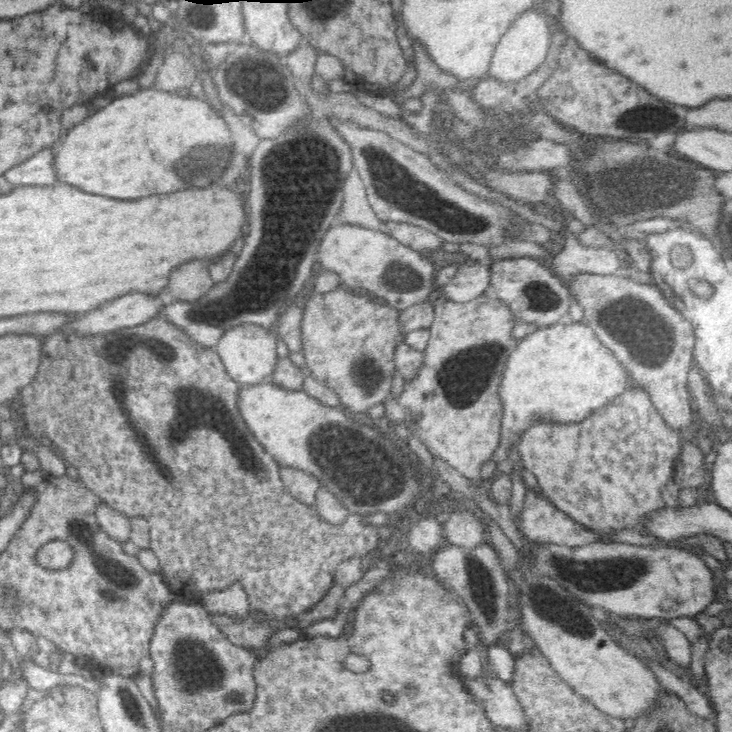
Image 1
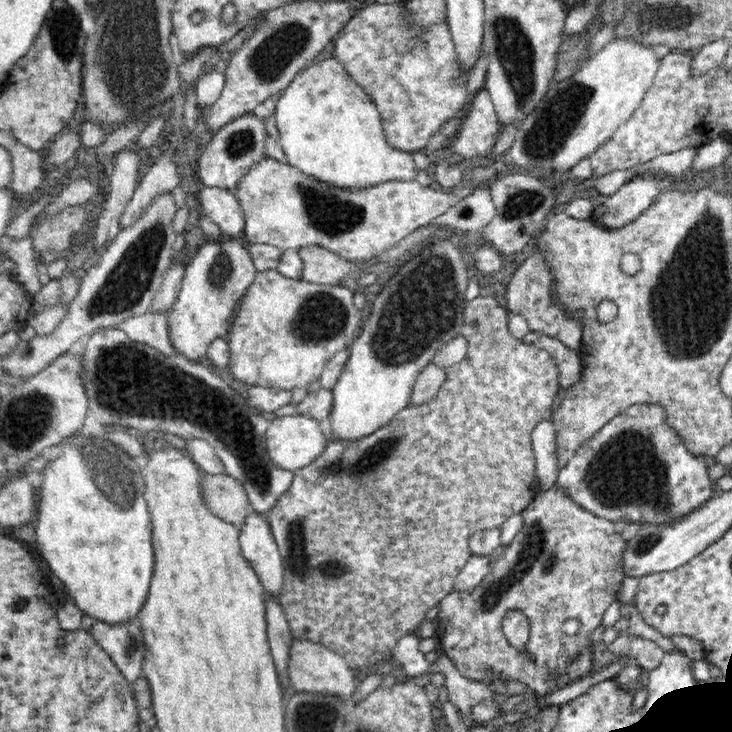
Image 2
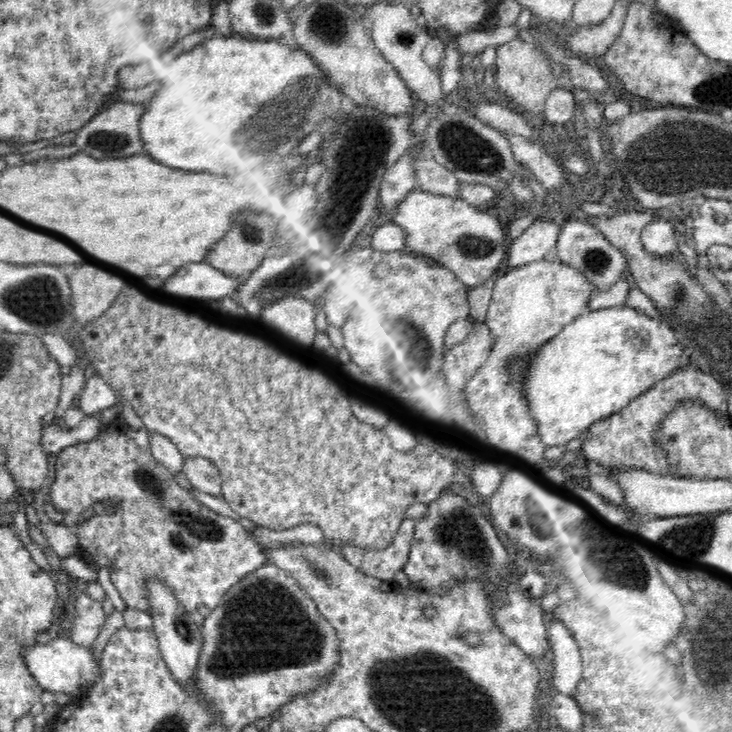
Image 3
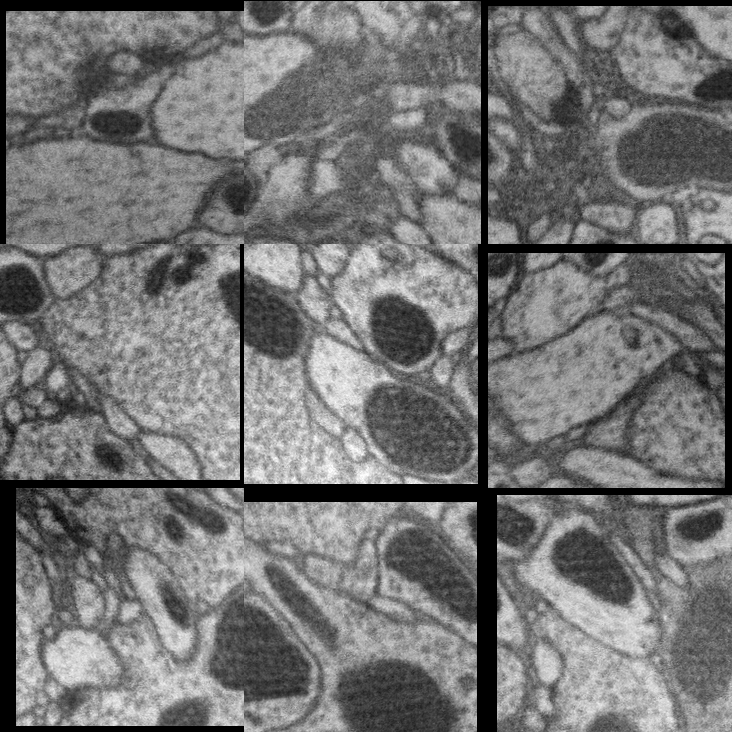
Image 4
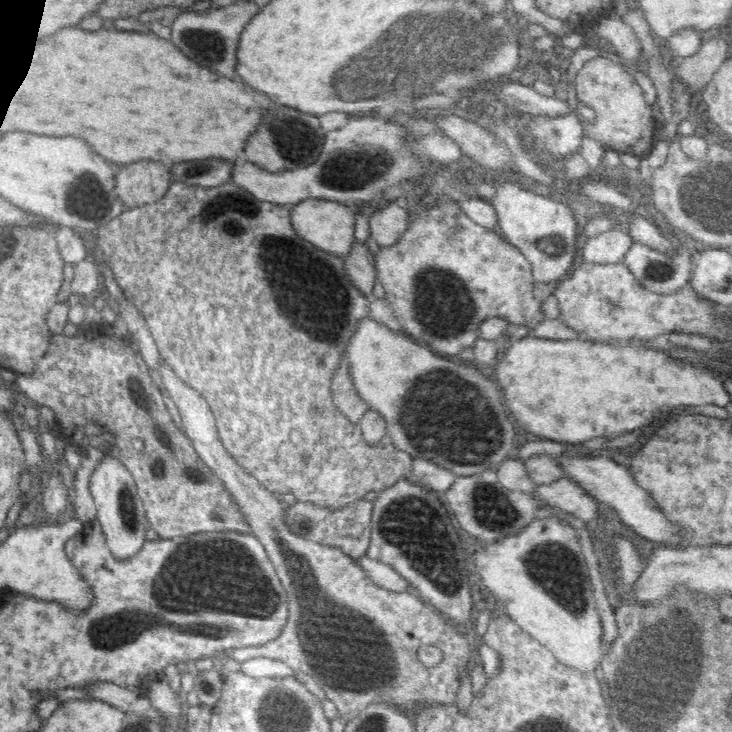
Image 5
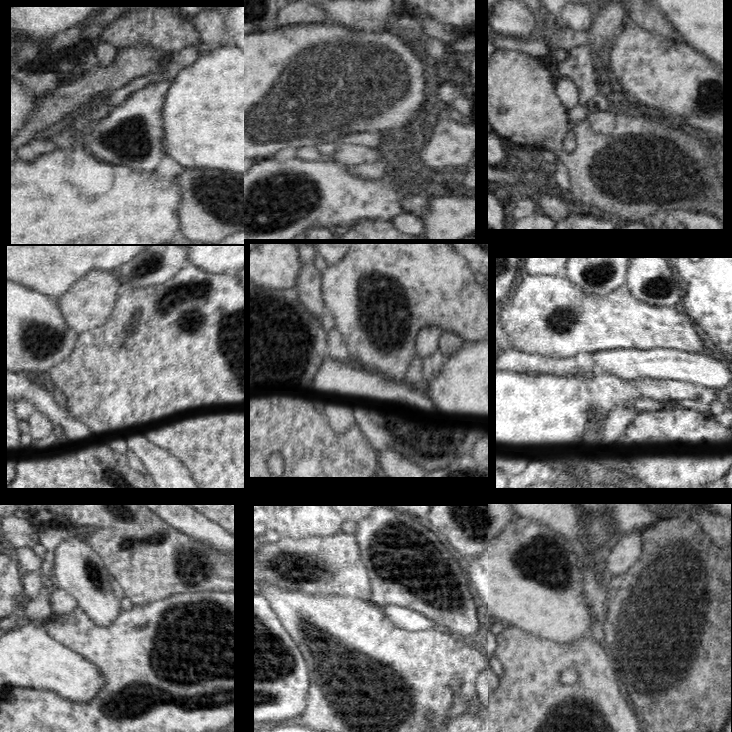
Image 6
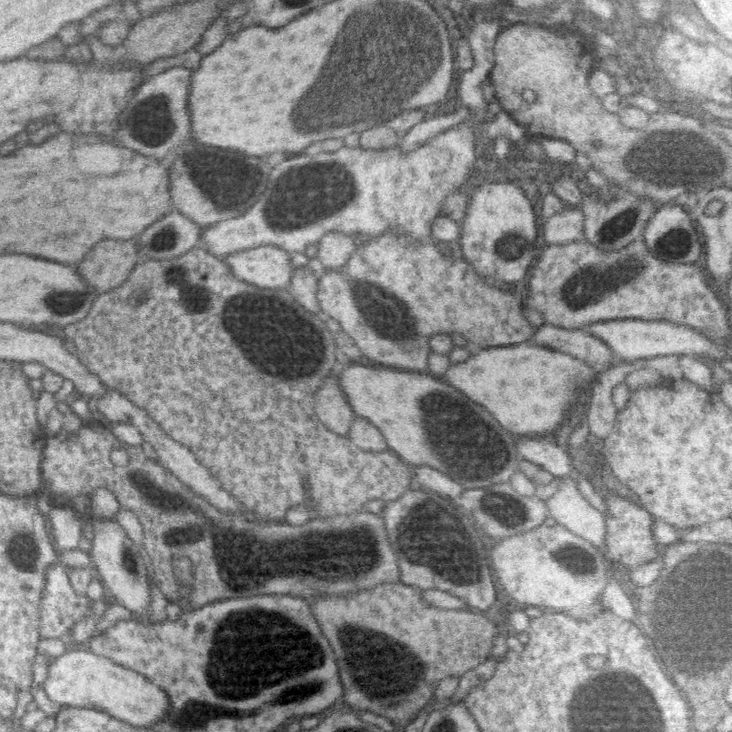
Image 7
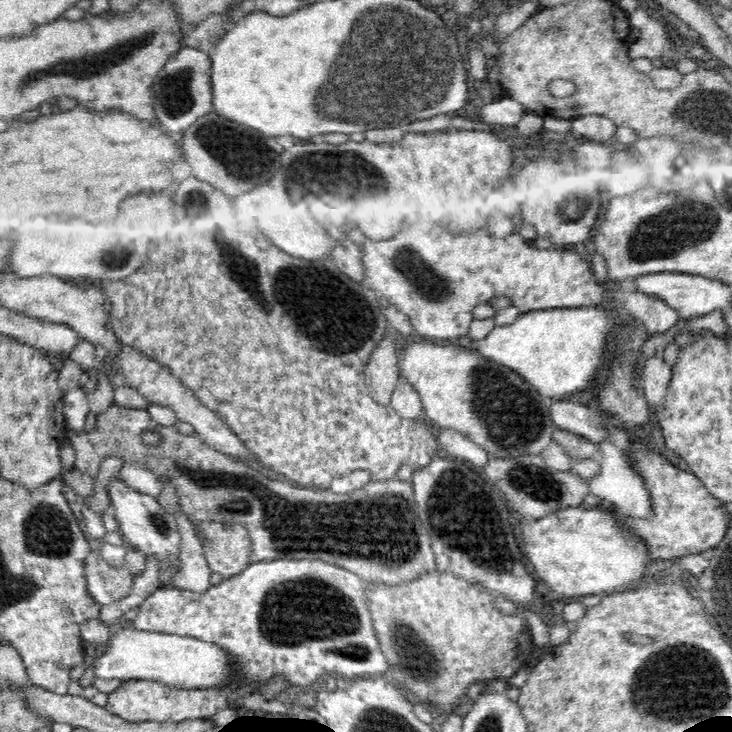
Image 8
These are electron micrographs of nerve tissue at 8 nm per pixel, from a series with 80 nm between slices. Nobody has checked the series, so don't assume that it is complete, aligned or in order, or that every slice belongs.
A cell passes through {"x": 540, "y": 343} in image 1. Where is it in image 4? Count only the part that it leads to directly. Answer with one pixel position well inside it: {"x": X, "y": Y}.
{"x": 577, "y": 377}

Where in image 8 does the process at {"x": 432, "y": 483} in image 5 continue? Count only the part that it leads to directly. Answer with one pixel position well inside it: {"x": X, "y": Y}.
{"x": 460, "y": 448}

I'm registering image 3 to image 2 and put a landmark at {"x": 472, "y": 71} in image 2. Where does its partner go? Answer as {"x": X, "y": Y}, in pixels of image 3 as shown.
{"x": 654, "y": 500}

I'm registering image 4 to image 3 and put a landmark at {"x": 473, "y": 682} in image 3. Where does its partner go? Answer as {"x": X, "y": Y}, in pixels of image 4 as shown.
{"x": 445, "y": 689}

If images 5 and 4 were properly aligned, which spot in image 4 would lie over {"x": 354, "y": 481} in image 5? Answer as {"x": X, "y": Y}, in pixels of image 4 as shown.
{"x": 348, "y": 517}

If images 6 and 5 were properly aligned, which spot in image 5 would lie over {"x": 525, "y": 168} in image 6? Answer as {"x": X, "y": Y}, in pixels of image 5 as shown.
{"x": 611, "y": 182}

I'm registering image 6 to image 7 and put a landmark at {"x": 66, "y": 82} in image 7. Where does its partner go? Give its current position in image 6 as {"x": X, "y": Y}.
{"x": 57, "y": 99}

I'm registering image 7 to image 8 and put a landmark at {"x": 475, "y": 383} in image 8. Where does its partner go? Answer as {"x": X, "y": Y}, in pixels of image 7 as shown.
{"x": 439, "y": 417}

